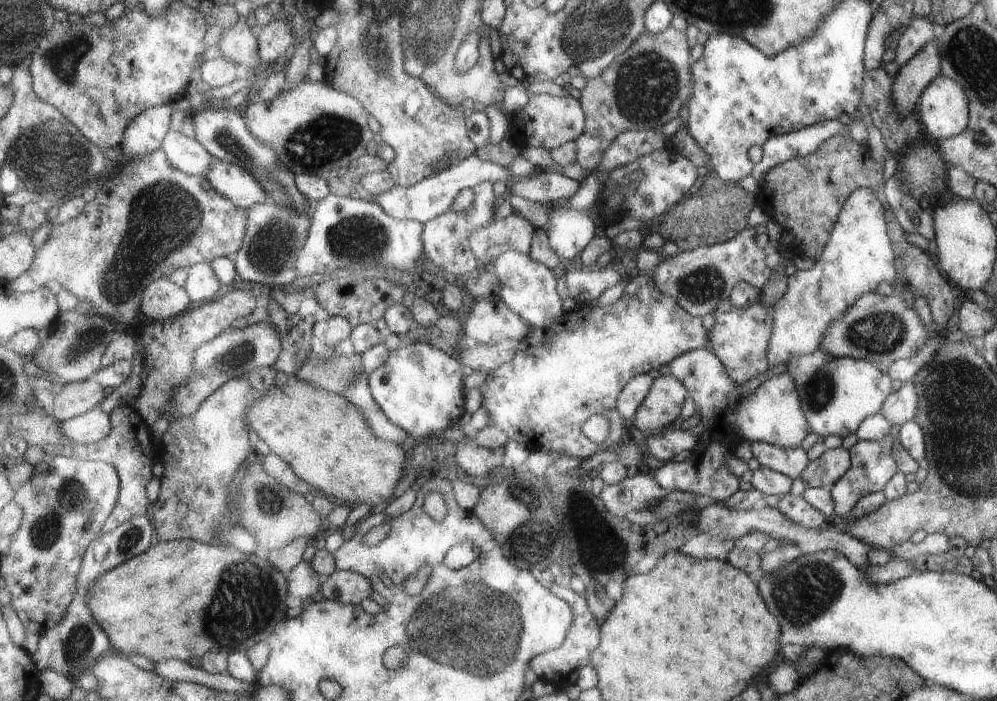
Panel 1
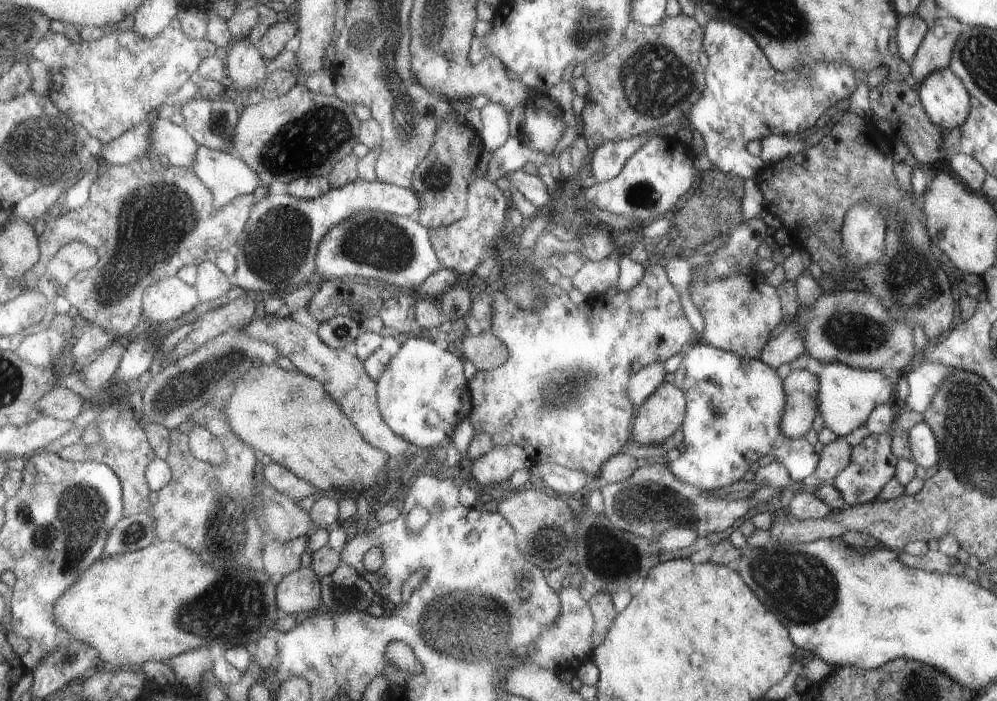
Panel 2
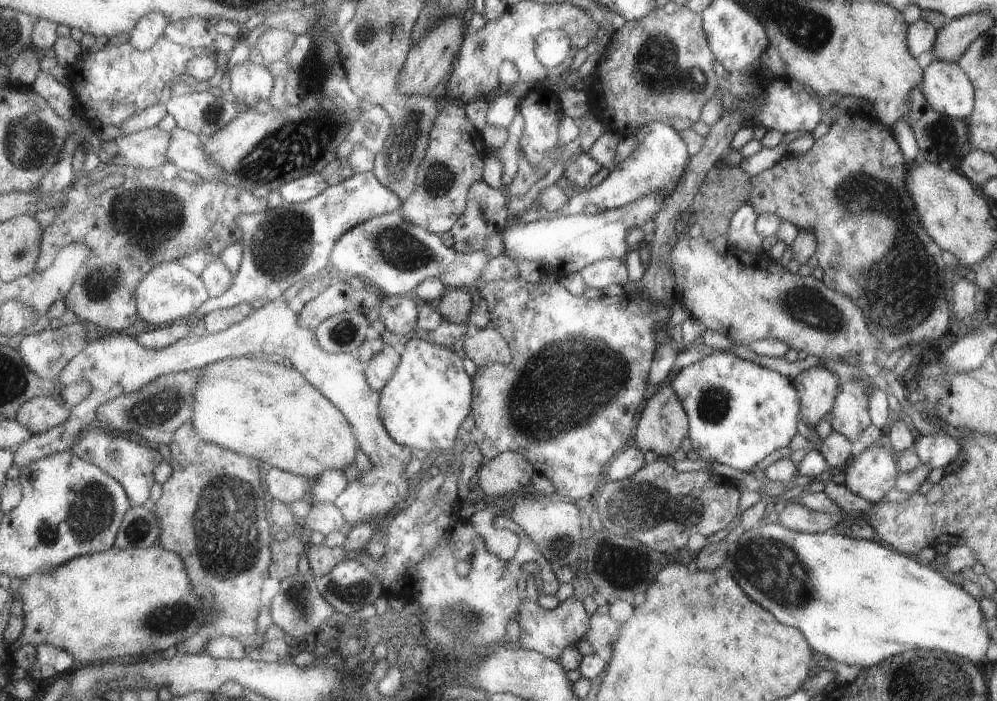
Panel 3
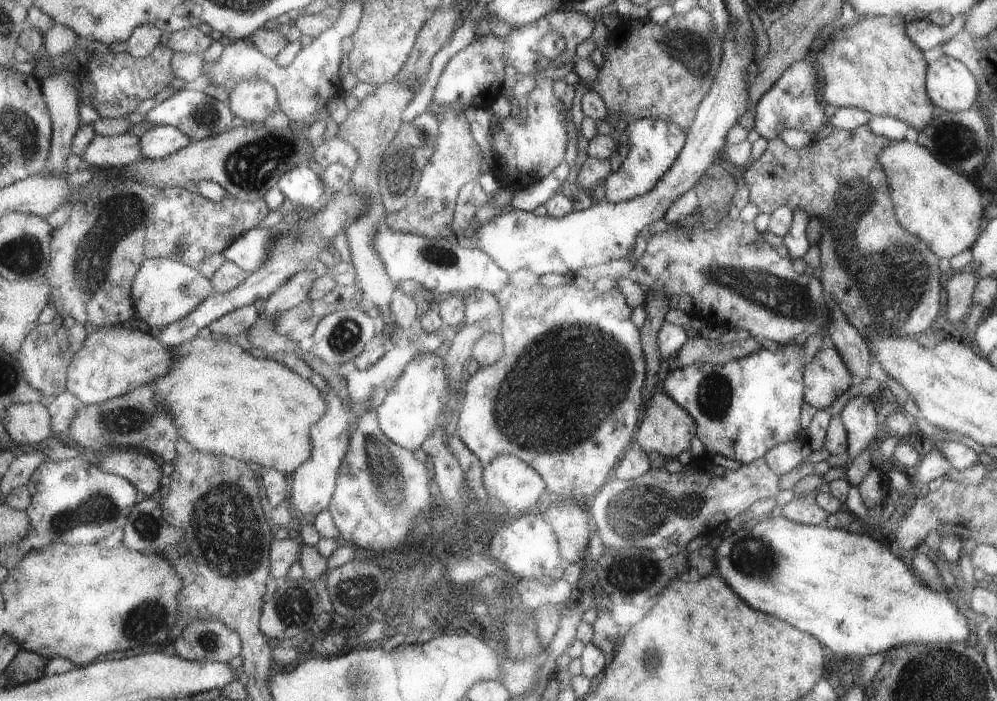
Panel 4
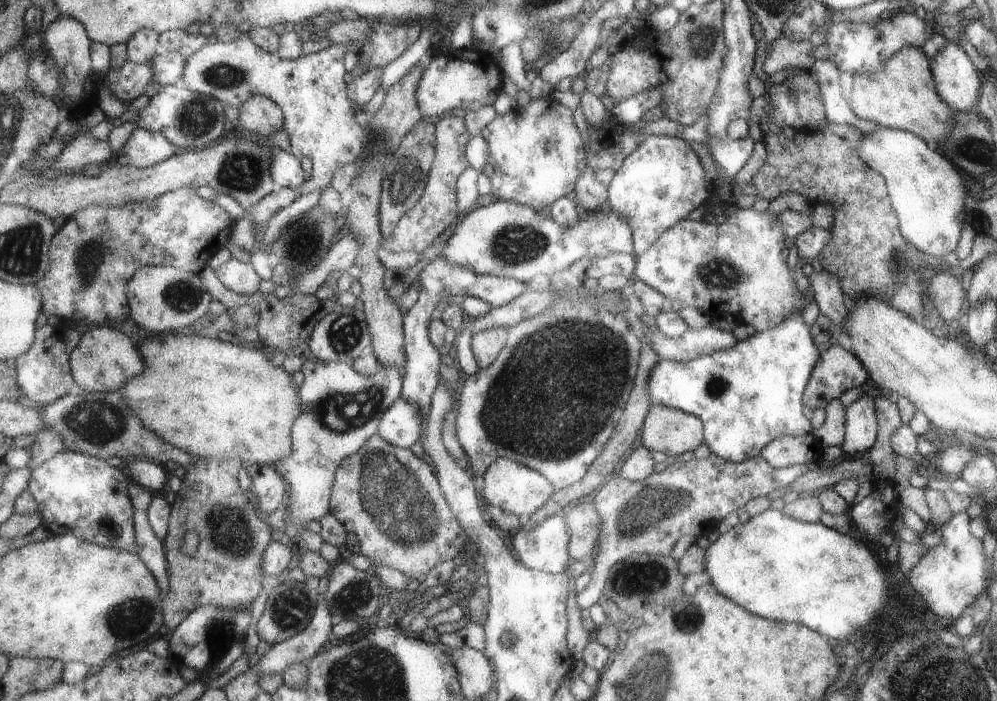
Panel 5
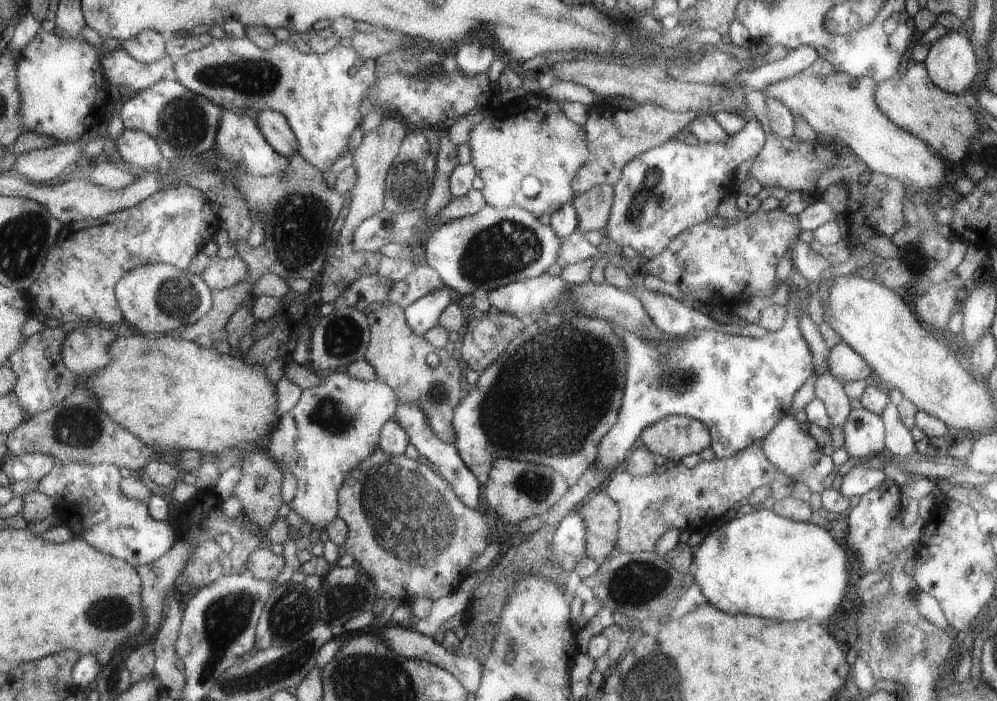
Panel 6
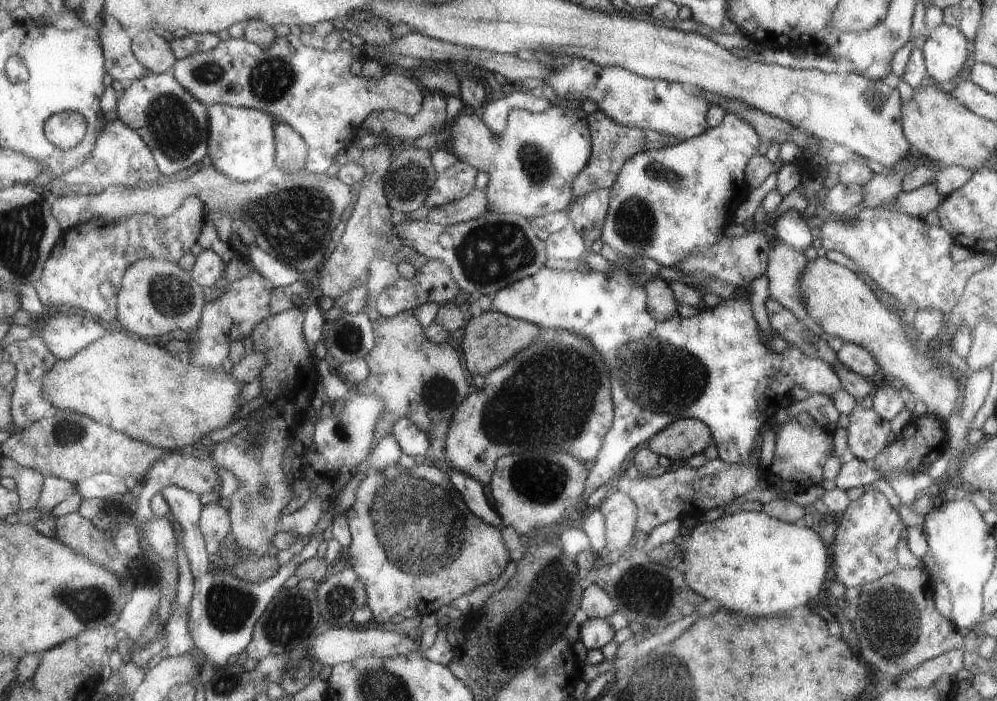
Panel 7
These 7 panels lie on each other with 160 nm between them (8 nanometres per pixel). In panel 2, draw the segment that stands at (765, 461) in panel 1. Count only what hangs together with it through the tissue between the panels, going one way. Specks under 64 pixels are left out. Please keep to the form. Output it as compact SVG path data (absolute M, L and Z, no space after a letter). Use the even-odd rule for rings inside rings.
M702 341L691 345L685 350L680 363L681 368L683 368L682 387L683 390L686 390L687 401L686 418L683 419L683 426L681 429L683 436L683 454L679 455L678 458L675 458L675 460L671 462L666 462L667 468L672 475L675 475L675 478L678 478L681 482L690 484L691 486L698 487L700 491L711 491L740 480L743 474L748 471L749 464L755 462L760 456L765 456L765 454L769 454L769 456L773 457L773 460L780 462L784 466L784 469L789 473L792 485L800 485L800 482L815 470L820 456L815 453L813 447L807 443L803 437L790 439L780 433L780 417L784 413L786 396L783 390L782 379L777 375L775 369L763 364L759 359L741 358L732 352L715 348Z

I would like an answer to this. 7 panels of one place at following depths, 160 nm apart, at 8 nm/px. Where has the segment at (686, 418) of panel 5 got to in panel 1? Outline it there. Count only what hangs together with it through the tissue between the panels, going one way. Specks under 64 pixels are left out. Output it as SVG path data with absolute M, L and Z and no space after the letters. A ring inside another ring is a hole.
M674 373L667 376L656 375L651 391L633 417L633 426L642 434L659 433L667 429L681 410L685 398L685 388L675 378Z

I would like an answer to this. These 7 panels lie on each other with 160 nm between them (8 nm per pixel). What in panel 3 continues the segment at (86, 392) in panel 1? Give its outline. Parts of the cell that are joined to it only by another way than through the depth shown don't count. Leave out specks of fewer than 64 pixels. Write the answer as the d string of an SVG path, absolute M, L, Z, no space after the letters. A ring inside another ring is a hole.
M35 397L23 403L16 420L35 433L44 433L63 424L69 415L70 410L62 401L51 397Z

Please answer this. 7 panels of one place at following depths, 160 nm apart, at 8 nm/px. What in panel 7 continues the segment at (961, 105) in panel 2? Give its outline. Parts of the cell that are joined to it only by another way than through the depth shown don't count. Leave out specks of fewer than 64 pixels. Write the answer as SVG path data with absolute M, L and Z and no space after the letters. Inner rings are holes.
M942 22L925 33L922 57L926 76L935 83L949 82L959 74L967 59L969 43L961 34L958 27L950 27Z

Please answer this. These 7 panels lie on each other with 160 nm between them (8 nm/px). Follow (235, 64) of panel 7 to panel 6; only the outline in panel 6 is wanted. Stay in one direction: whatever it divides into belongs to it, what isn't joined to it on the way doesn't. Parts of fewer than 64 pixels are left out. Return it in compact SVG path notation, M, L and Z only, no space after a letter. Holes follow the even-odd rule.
M244 36L242 38L226 38L223 37L222 39L215 39L209 46L206 46L205 48L199 49L198 51L190 52L189 54L186 54L179 62L176 62L174 64L174 73L176 74L176 78L179 82L182 82L187 88L190 88L192 91L194 91L197 94L201 94L203 96L206 96L207 98L210 98L214 103L217 103L221 108L223 109L235 109L239 111L247 110L247 108L253 108L256 111L261 112L262 110L269 109L270 111L277 111L281 114L284 114L287 117L287 120L289 121L289 124L291 125L291 128L293 129L293 132L296 134L297 140L298 140L298 152L303 155L303 158L307 159L307 162L310 162L315 168L318 168L319 170L322 170L323 172L327 172L327 170L330 170L332 166L340 159L343 158L347 153L349 152L349 138L351 138L351 134L361 126L361 120L363 120L364 114L362 113L362 102L366 100L366 96L371 92L371 89L376 84L376 76L374 75L374 65L376 65L377 61L375 63L371 63L370 61L361 61L358 52L353 48L349 46L342 46L339 45L337 48L334 48L333 50L330 50L326 53L301 53L300 50L291 43L288 43L287 41L281 41L278 42L273 48L270 49L262 49L257 46L249 37ZM353 66L360 66L359 73L356 76L351 75L351 68Z

